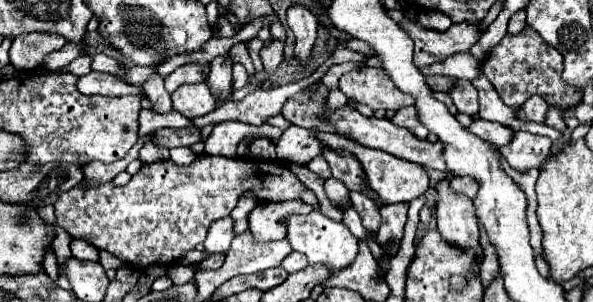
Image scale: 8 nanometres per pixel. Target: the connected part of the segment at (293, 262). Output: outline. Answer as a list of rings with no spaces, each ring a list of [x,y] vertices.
[[[291,252],[289,258],[285,258],[285,262],[281,262],[281,266],[283,266],[289,274],[303,270],[307,264],[309,264],[309,262],[307,262],[307,258],[305,258],[301,252]]]

